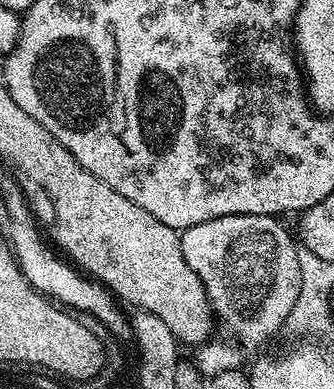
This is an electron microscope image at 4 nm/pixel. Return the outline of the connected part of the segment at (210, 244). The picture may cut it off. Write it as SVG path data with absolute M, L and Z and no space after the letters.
M268 214L220 216L180 234L184 260L188 268L200 276L215 319L221 329L223 326L246 350L260 349L278 329L283 329L292 312L292 304L296 304L296 296L300 296L300 250L292 234L290 239L289 232L278 222L281 221L277 217Z

